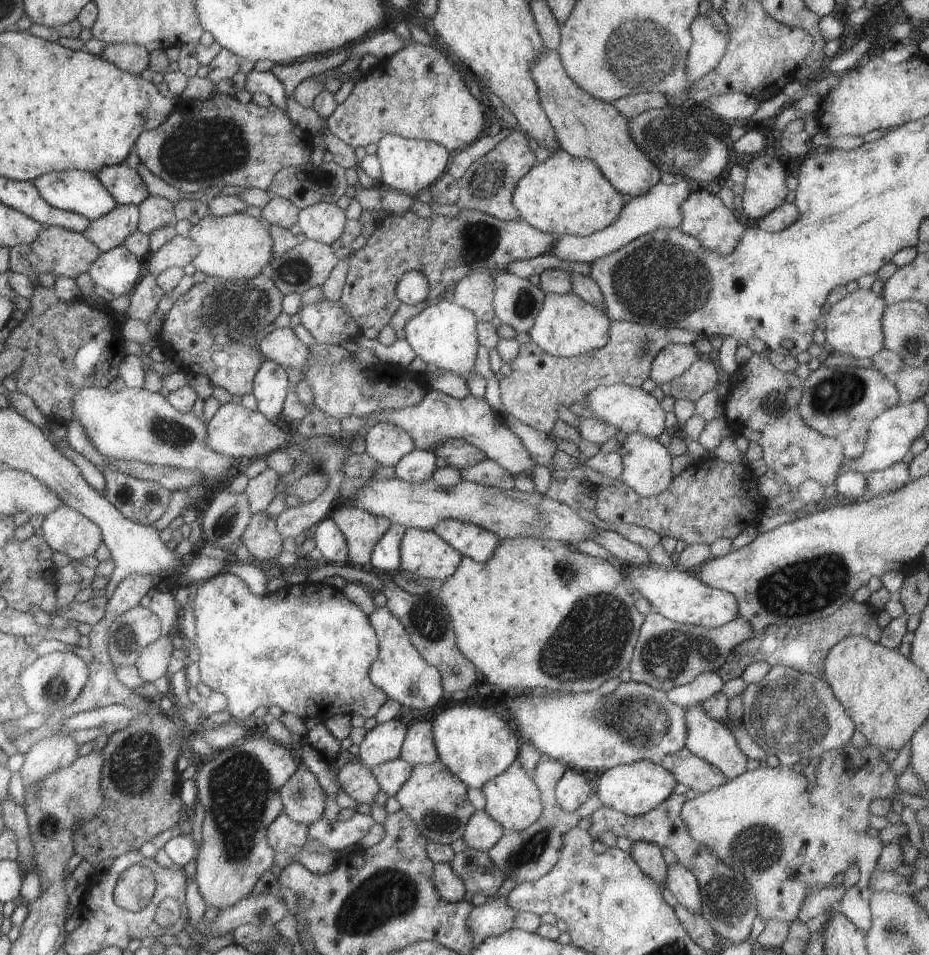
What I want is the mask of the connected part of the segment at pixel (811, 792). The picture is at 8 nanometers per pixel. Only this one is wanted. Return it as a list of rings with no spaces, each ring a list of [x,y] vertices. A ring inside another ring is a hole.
[[[849,743],[839,751],[825,752],[823,757],[814,761],[816,780],[807,784],[805,776],[798,767],[785,767],[780,763],[775,768],[755,768],[752,772],[743,772],[740,776],[726,781],[722,786],[705,793],[697,793],[695,798],[685,800],[680,811],[681,821],[687,833],[697,844],[707,848],[719,862],[729,866],[740,874],[744,882],[753,890],[757,914],[767,920],[791,923],[797,918],[797,912],[807,896],[807,891],[814,885],[829,886],[837,874],[841,874],[853,864],[859,869],[859,879],[847,888],[841,896],[836,909],[854,926],[867,933],[871,924],[869,900],[869,876],[877,867],[877,858],[883,844],[879,836],[866,834],[869,828],[869,804],[877,798],[890,802],[901,793],[897,787],[897,778],[889,764],[883,760],[883,751],[869,745],[853,748]]]

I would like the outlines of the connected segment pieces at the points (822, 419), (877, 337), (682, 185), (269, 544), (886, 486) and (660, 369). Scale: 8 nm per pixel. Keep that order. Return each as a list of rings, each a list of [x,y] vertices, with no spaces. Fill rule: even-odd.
[[[857,366],[818,367],[802,380],[797,411],[804,424],[821,436],[832,437],[841,444],[845,460],[853,460],[865,452],[867,428],[881,412],[898,405],[903,399],[890,376],[875,369]]]
[[[857,288],[850,292],[837,303],[834,303],[827,312],[824,320],[825,341],[832,349],[833,354],[840,354],[851,359],[872,359],[873,354],[881,352],[883,346],[883,334],[881,333],[881,314],[886,304],[881,296],[876,296],[871,290]]]
[[[681,179],[676,184],[663,184],[663,182],[657,182],[652,188],[649,188],[647,194],[643,196],[637,196],[632,198],[621,208],[620,215],[617,216],[617,220],[612,224],[609,224],[605,229],[593,232],[589,236],[571,236],[571,235],[557,235],[555,244],[549,248],[549,256],[554,256],[558,260],[569,262],[581,262],[585,264],[591,264],[593,260],[601,258],[601,256],[607,256],[611,252],[615,252],[624,246],[625,243],[639,238],[649,232],[655,232],[655,230],[673,229],[678,228],[681,224],[681,210],[680,206],[683,200],[693,191],[694,185],[688,180]]]
[[[265,511],[257,512],[250,516],[249,524],[247,524],[247,528],[245,528],[245,531],[240,537],[240,542],[245,545],[247,551],[249,551],[249,555],[257,560],[277,559],[278,555],[283,550],[282,540],[281,536],[279,536],[279,532],[277,532],[275,528],[274,518],[271,518]]]
[[[903,462],[889,466],[884,470],[869,472],[865,475],[867,495],[885,495],[895,492],[910,482],[909,468]]]
[[[667,344],[651,362],[648,379],[656,385],[669,383],[680,376],[695,360],[697,351],[692,344]]]

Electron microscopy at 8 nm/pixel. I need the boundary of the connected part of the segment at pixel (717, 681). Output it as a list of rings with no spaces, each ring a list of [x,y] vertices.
[[[716,672],[701,673],[688,684],[669,688],[666,698],[676,706],[689,708],[695,704],[701,705],[703,700],[720,692],[721,688],[723,688],[723,680],[717,676]]]

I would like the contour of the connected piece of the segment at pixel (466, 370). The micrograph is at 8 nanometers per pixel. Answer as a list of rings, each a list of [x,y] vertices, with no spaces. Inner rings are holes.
[[[441,300],[435,305],[427,305],[422,311],[413,315],[405,324],[405,340],[415,356],[426,365],[456,373],[466,378],[467,390],[475,398],[484,398],[486,380],[471,375],[479,346],[476,336],[476,322],[473,312],[454,304],[453,300]]]

